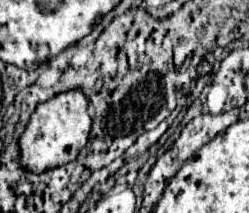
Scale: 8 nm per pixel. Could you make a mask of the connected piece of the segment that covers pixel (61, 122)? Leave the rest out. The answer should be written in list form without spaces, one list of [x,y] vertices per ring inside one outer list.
[[[81,91],[59,93],[57,97],[39,103],[19,139],[21,167],[31,173],[43,173],[47,169],[75,161],[79,151],[85,147],[91,131],[91,115],[87,113],[87,107],[87,97]]]

